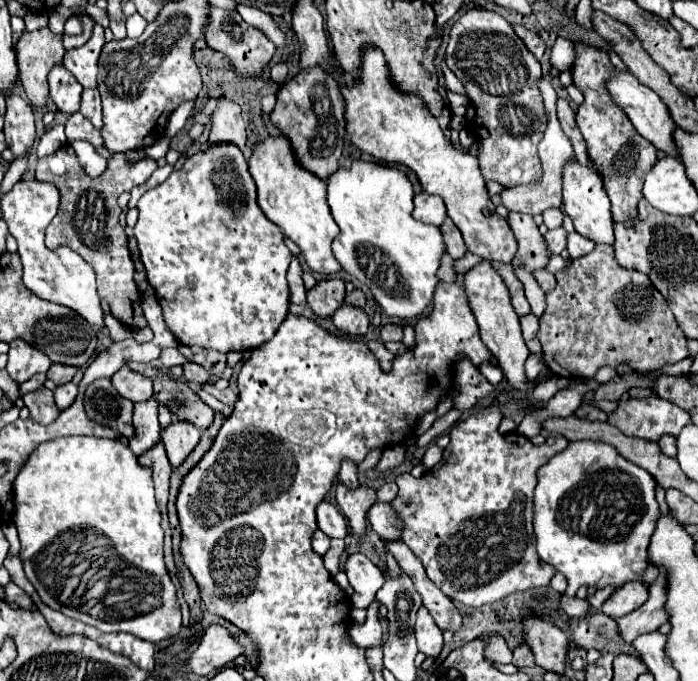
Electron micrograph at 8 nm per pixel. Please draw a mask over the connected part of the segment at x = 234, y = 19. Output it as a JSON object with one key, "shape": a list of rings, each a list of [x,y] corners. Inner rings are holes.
{"shape":[[[212,7],[210,9],[210,23],[206,27],[206,43],[208,47],[212,47],[214,51],[224,53],[230,61],[232,61],[232,69],[242,77],[242,79],[250,79],[250,77],[258,77],[262,75],[262,71],[266,69],[266,65],[270,63],[270,59],[274,57],[274,43],[268,41],[258,29],[250,27],[240,13],[236,11],[226,11],[220,7]]]}

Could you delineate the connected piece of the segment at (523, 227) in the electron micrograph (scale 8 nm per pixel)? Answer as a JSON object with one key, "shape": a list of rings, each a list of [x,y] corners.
{"shape":[[[508,213],[508,225],[518,243],[518,251],[516,257],[512,259],[512,267],[514,269],[524,267],[530,273],[542,269],[548,263],[550,253],[546,251],[544,237],[540,235],[532,217],[524,213]]]}

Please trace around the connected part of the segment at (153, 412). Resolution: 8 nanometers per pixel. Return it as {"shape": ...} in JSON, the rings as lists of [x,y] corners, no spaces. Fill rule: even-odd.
{"shape":[[[148,399],[134,403],[134,437],[130,439],[130,449],[140,455],[160,441],[160,423],[158,423],[158,403]]]}

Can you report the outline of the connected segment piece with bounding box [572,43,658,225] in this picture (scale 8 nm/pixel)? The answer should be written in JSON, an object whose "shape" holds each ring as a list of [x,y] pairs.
{"shape":[[[584,43],[576,45],[576,63],[572,67],[572,79],[584,95],[584,103],[578,107],[576,113],[576,123],[588,145],[588,157],[596,171],[600,171],[604,189],[612,201],[612,221],[622,225],[634,225],[636,205],[642,199],[644,177],[656,163],[658,149],[650,145],[648,139],[640,137],[640,133],[636,133],[634,125],[620,107],[612,105],[610,95],[604,91],[604,81],[610,77],[610,73],[612,63],[604,51]]]}

